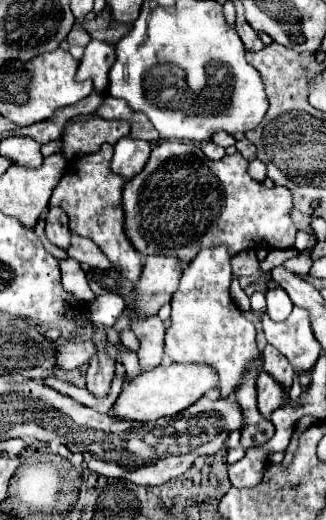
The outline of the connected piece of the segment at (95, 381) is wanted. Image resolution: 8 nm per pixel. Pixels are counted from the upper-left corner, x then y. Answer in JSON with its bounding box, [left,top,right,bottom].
[85,354,115,398]

